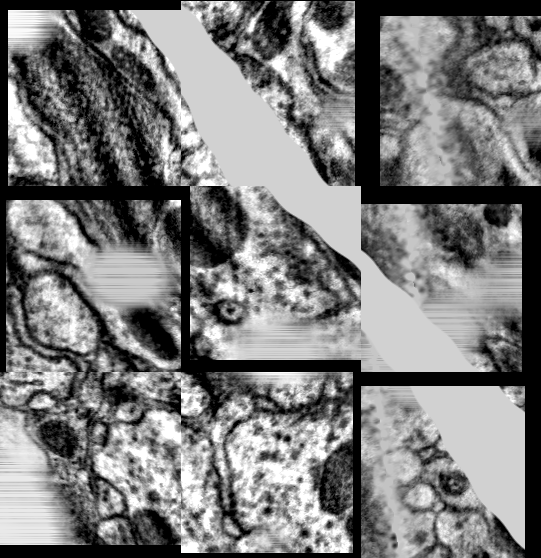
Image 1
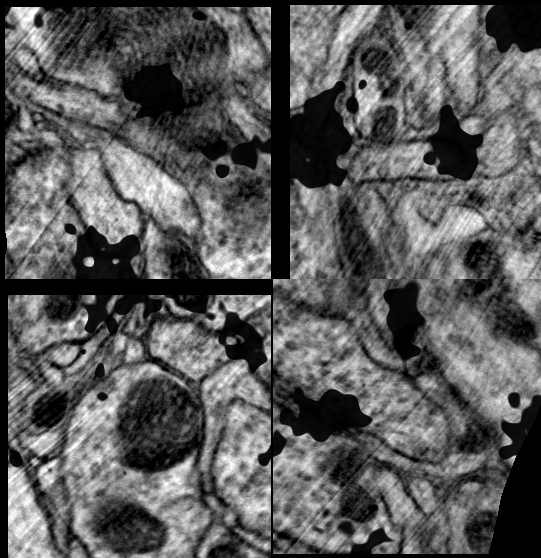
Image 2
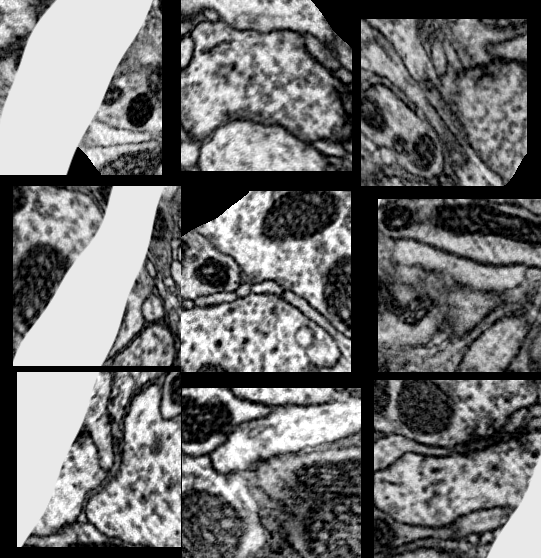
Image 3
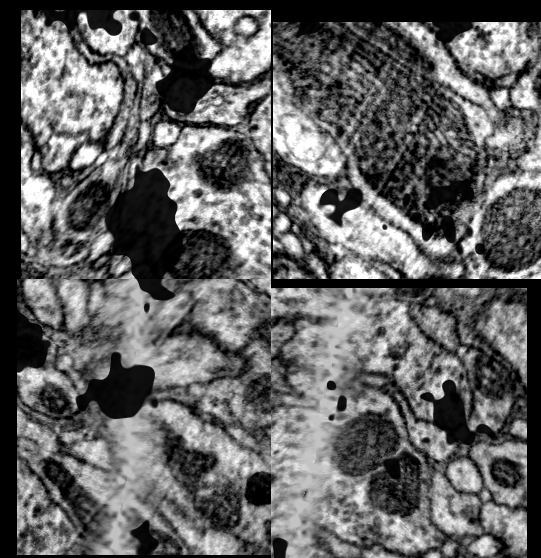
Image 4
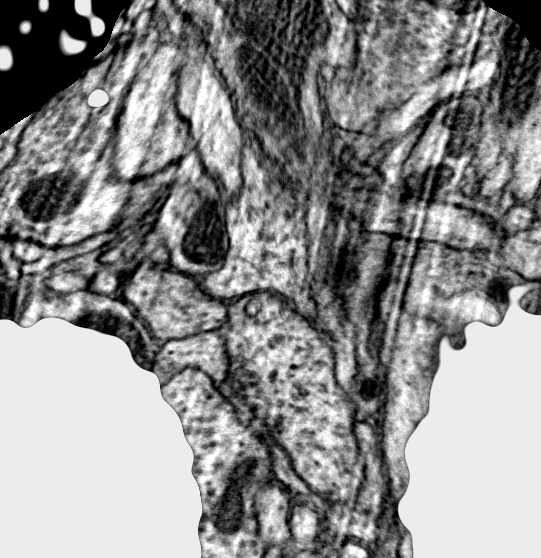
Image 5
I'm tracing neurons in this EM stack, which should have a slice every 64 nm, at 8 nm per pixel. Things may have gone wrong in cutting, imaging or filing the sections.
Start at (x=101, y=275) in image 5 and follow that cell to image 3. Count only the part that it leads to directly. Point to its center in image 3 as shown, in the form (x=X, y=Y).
(x=152, y=308)

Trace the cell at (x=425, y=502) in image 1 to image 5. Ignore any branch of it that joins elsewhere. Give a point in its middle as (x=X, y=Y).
(x=303, y=523)

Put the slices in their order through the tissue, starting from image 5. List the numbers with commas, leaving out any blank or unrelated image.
5, 2, 3, 4, 1

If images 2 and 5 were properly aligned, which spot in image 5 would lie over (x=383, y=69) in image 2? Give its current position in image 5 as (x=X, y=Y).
(x=461, y=132)

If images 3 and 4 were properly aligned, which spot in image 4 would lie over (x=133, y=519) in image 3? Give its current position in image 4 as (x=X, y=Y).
(x=48, y=533)

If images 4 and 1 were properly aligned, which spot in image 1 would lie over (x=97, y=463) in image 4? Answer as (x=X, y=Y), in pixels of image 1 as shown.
(x=397, y=167)

